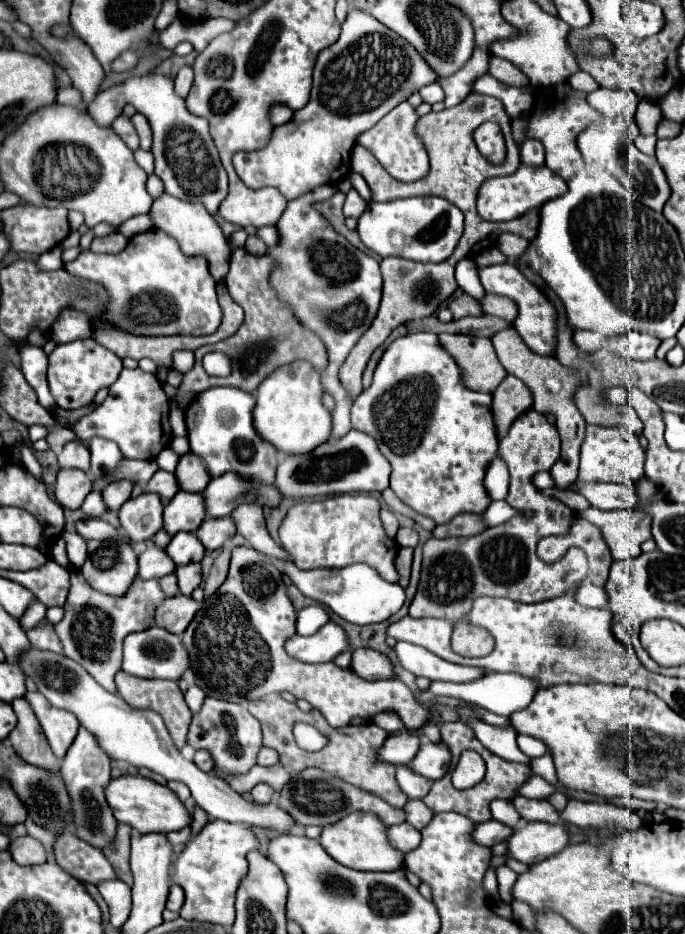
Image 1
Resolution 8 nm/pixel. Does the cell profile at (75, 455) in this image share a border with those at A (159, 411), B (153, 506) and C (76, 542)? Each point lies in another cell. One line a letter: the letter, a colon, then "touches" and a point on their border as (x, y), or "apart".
A: touches (82, 440)
B: apart
C: apart

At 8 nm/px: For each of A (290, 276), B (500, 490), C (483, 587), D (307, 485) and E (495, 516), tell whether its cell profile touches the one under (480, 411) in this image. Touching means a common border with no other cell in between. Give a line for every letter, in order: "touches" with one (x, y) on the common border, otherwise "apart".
A: touches (350, 413)
B: touches (484, 478)
C: touches (497, 446)
D: touches (379, 450)
E: touches (487, 507)

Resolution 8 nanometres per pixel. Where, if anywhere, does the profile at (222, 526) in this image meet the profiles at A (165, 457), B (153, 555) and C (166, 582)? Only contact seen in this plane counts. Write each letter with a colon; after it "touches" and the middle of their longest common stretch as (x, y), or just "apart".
A: apart
B: apart
C: apart

